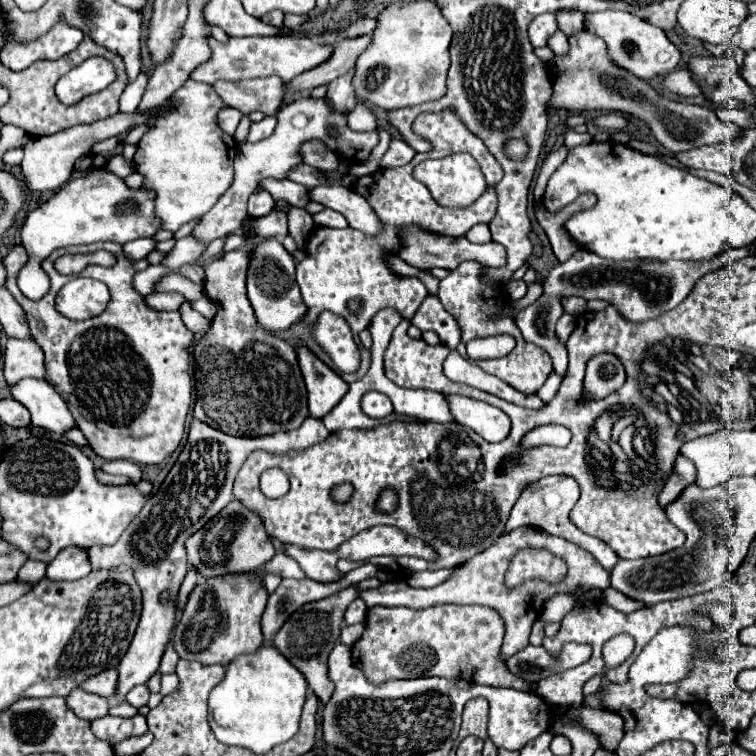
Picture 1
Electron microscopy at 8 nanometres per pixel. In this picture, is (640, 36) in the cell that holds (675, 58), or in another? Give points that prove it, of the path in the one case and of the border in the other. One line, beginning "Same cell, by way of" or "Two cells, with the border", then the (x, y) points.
Same cell, by way of (670, 63), (657, 66)

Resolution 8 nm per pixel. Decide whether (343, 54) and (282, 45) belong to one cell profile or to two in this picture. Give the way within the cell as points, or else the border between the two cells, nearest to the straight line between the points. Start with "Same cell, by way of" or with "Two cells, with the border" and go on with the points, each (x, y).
Two cells, with the border (287, 84), (303, 74), (303, 72), (322, 64), (322, 61), (327, 60), (331, 56), (334, 47)

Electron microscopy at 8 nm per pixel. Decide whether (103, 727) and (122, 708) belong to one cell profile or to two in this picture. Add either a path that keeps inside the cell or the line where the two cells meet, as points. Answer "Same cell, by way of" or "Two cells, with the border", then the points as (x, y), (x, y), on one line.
Two cells, with the border (108, 715), (113, 715), (121, 718), (130, 718), (138, 713)

